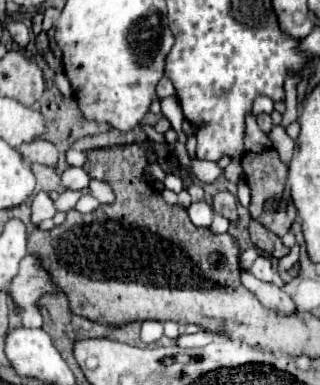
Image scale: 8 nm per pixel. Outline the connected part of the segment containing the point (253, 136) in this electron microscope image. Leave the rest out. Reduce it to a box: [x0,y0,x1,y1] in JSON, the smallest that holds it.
[244,114,272,152]

